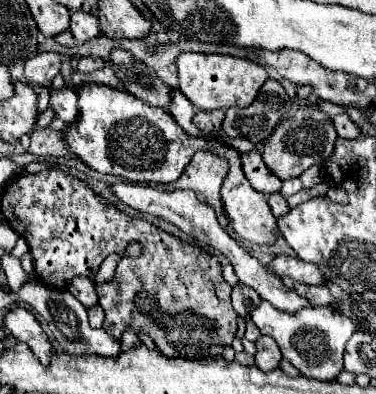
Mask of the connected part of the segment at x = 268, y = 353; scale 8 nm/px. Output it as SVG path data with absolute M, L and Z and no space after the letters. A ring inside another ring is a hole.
M259 337L255 345L257 345L255 365L257 365L261 371L265 371L265 373L277 369L277 367L279 367L279 361L283 359L277 343L275 343L271 337Z

